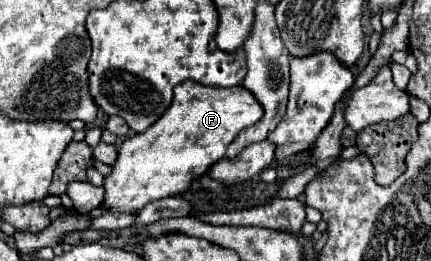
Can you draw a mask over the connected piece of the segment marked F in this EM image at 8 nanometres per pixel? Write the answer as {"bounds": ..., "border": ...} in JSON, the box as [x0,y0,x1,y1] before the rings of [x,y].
{"bounds":[99,81,263,213],"border":[[[185,81],[177,85],[173,103],[167,109],[167,113],[163,113],[163,117],[157,119],[147,131],[127,137],[121,143],[117,161],[111,165],[111,173],[105,177],[105,183],[103,183],[105,199],[99,205],[99,209],[107,213],[135,213],[135,211],[141,211],[147,203],[185,193],[199,175],[205,175],[219,159],[225,157],[225,151],[229,143],[235,139],[235,135],[241,129],[255,125],[261,117],[263,117],[263,109],[259,101],[243,85],[229,87],[229,89],[207,87],[197,81]]]}

